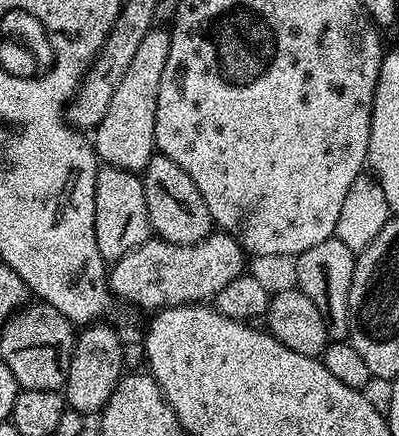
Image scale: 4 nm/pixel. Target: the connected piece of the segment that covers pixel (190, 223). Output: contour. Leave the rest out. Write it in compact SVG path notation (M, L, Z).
M156 154L151 157L141 173L147 217L151 223L151 231L160 240L168 240L174 244L196 244L212 235L213 221L209 214L209 206L205 206L205 198L201 198L201 190L168 156Z

